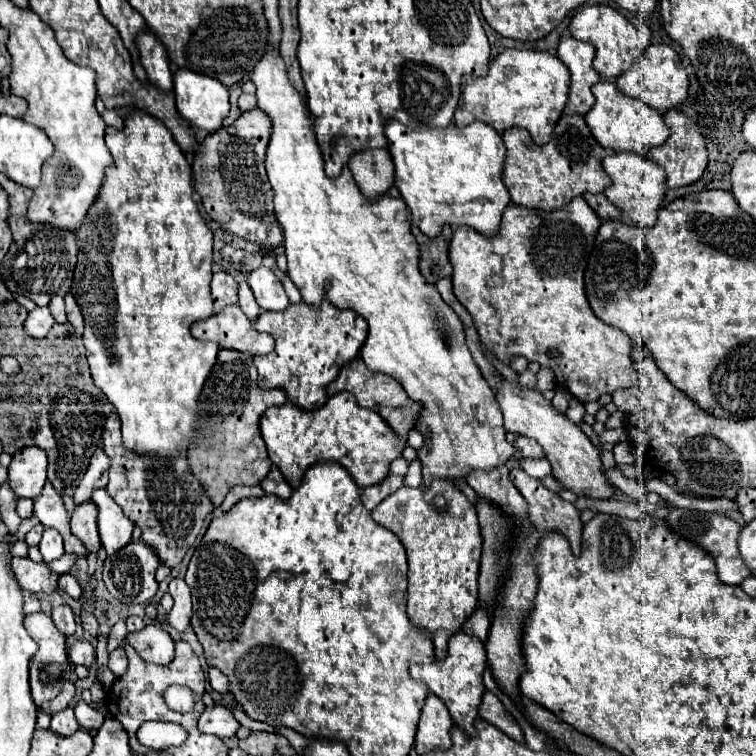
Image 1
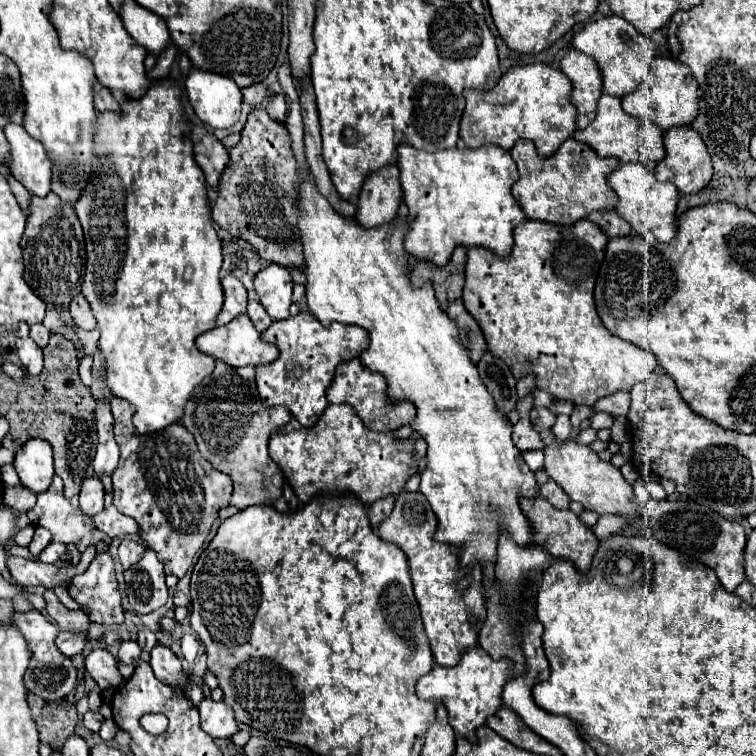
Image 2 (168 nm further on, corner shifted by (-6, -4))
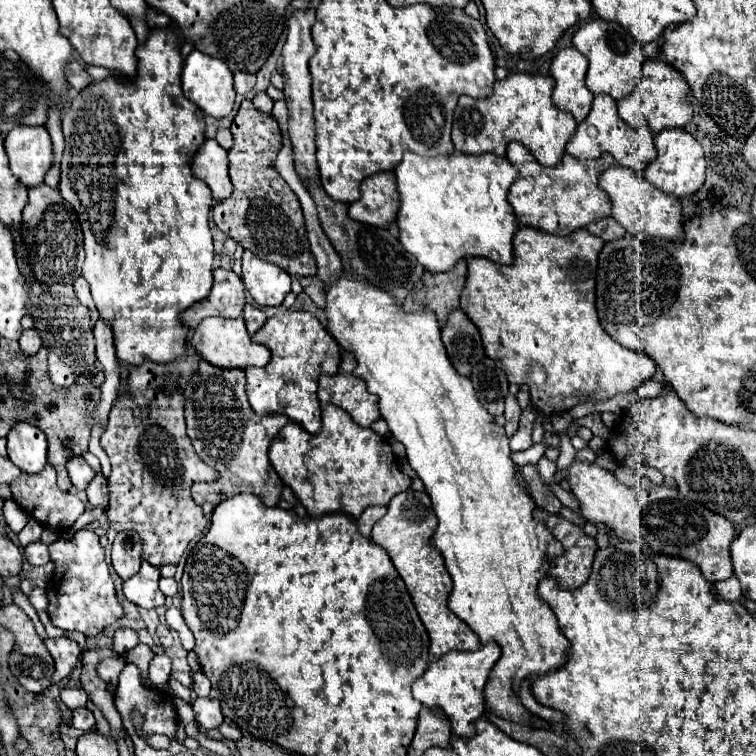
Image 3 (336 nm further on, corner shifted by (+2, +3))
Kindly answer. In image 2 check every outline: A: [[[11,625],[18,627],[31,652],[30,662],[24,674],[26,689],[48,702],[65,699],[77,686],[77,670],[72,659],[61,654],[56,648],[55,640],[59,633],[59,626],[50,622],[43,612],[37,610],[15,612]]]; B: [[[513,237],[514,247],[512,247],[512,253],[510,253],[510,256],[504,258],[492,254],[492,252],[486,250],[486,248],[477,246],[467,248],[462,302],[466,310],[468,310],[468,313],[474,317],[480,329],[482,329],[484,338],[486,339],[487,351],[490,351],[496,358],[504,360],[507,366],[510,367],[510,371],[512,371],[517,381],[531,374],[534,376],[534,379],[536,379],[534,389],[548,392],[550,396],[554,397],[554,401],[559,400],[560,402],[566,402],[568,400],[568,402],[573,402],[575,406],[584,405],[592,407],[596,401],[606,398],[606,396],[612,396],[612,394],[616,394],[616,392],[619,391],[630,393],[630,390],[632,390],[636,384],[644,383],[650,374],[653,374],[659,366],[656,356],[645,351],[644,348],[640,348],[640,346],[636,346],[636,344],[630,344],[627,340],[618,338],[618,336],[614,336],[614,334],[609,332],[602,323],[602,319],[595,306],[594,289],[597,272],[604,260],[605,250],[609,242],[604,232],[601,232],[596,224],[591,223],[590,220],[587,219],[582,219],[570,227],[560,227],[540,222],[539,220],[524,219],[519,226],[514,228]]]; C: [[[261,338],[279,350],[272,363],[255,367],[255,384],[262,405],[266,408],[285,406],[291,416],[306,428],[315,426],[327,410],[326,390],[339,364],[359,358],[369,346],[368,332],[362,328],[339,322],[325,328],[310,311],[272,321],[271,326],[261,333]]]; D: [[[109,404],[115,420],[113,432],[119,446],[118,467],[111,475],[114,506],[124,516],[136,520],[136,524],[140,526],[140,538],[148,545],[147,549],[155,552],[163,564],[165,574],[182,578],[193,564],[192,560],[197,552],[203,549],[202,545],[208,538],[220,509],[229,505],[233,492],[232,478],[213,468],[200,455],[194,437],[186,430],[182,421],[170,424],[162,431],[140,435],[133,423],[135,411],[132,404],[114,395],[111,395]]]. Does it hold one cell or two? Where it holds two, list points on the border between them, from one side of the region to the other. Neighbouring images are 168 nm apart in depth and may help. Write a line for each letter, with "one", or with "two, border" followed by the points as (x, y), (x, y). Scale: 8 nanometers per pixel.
A: one
B: one
C: one
D: one

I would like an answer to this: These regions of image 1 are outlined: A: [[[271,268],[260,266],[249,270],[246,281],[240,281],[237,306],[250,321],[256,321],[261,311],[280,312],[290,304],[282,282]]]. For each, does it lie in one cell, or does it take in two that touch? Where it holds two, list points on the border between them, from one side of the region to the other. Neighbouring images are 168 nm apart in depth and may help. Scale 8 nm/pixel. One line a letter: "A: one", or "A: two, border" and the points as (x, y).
A: two, border (246, 280), (253, 293), (255, 302), (261, 310)

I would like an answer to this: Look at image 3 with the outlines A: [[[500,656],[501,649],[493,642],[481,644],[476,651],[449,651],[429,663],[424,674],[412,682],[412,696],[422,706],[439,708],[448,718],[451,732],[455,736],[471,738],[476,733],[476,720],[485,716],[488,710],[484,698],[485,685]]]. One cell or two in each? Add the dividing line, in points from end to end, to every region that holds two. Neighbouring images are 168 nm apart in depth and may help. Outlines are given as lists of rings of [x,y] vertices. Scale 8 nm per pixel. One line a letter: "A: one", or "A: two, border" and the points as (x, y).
A: one

